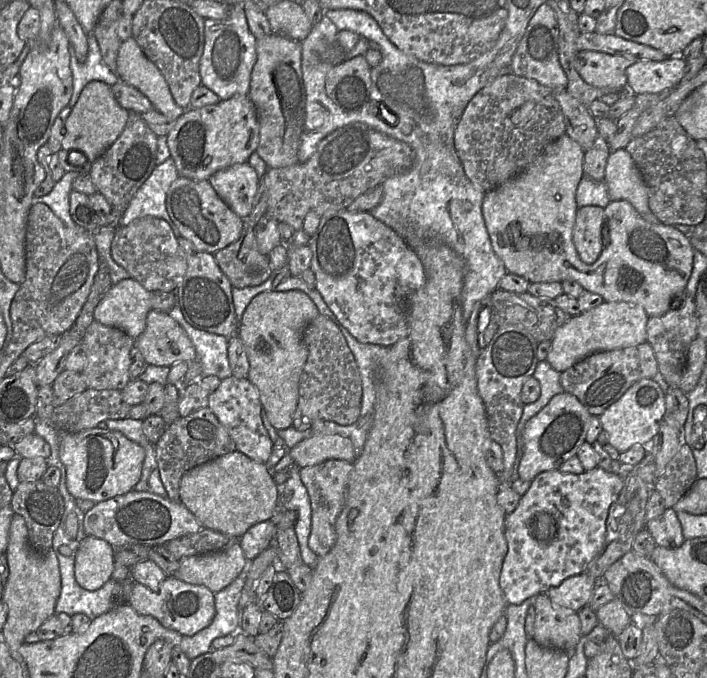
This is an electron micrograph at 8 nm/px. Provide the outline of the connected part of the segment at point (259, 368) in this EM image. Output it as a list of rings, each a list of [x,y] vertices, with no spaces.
[[[272,289],[251,300],[239,323],[238,336],[245,346],[250,365],[247,379],[257,388],[262,407],[276,430],[292,427],[299,397],[299,381],[308,357],[303,333],[318,315],[316,305],[307,294],[298,290],[279,292]]]

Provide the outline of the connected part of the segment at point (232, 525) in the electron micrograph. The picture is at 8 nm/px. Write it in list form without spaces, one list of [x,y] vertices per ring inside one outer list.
[[[238,450],[188,470],[179,485],[180,502],[196,517],[203,528],[240,538],[251,526],[269,520],[277,507],[277,484],[265,463],[250,459]]]

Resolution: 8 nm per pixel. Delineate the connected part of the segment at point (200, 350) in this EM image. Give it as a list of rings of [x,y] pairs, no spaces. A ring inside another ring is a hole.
[[[177,304],[168,314],[179,323],[193,343],[201,366],[201,377],[216,376],[223,380],[232,375],[228,360],[229,338],[194,328],[186,322]]]

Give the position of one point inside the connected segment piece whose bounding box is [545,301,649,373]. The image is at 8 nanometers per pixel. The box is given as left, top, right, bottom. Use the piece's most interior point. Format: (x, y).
(610, 326)

